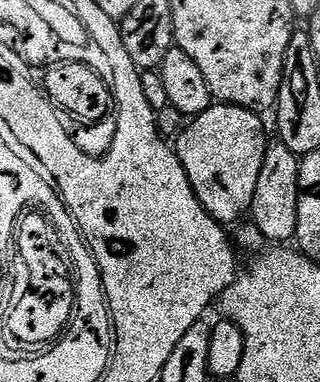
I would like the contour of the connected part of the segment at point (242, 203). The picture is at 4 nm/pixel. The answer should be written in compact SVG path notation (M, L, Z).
M214 103L203 114L192 117L186 123L183 134L175 141L175 151L183 170L187 170L187 178L195 190L201 204L220 224L232 226L236 220L250 215L255 185L259 183L259 170L263 170L263 158L267 147L265 140L265 124L258 113L249 108L240 108L234 104Z

